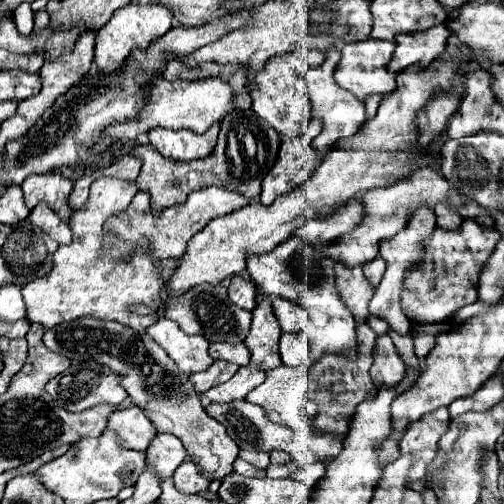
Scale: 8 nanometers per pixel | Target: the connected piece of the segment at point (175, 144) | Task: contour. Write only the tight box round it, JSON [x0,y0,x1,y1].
[149,122,219,162]

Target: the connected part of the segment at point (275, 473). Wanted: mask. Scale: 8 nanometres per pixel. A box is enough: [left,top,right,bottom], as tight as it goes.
[267,462,297,478]

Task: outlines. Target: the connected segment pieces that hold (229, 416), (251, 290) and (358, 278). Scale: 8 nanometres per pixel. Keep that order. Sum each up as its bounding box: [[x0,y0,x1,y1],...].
[[205,400,293,454],[227,274,259,312],[335,264,373,322]]

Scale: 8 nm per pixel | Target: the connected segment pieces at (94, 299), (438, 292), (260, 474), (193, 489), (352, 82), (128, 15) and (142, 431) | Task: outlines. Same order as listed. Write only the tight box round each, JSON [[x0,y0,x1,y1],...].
[[23,176,163,332],[403,220,501,324],[234,458,266,478],[173,464,209,494],[335,40,395,100],[95,4,173,74],[107,406,157,450]]

